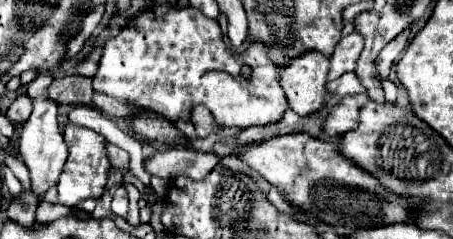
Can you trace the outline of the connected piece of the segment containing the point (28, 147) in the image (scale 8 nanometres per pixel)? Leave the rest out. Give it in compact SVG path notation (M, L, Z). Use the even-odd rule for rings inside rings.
M37 76L27 92L33 100L33 112L29 116L29 120L23 124L23 132L21 132L21 146L19 146L19 154L25 162L25 166L31 172L31 192L41 200L43 194L57 184L59 174L65 166L65 160L69 156L67 152L67 144L63 142L63 136L59 132L59 122L57 122L57 104L51 104L51 100L45 100L45 92L47 86L51 84L51 76Z

